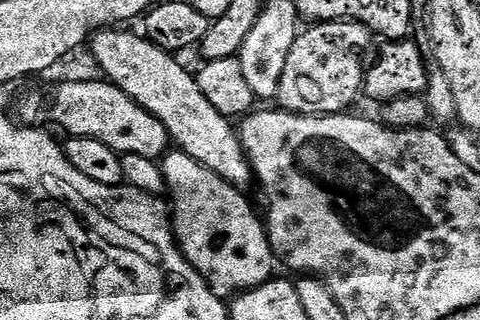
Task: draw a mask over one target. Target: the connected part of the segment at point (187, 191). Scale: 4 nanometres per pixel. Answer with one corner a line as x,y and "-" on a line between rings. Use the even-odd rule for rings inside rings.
179,151
169,152
163,158
162,170
167,192
172,192
170,213
174,218
174,232
180,250
184,252
188,262
200,272
204,282
216,290
217,297
228,299
237,291
256,289
262,283
273,280
274,254
272,245
268,242
268,230
261,214
259,217
252,210
251,203
244,198
245,194
241,190
214,175
214,171
202,167
202,163
190,159
190,155

